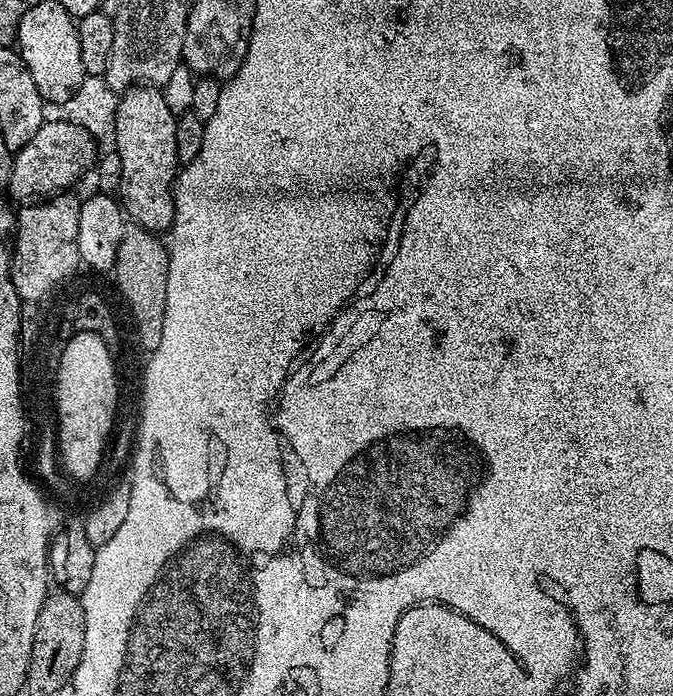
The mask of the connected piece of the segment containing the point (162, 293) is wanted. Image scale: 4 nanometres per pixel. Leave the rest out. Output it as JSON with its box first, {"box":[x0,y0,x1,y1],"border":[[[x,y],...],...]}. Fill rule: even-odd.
{"box":[114,223,168,350],"border":[[[129,223],[122,234],[122,242],[118,246],[114,284],[121,287],[131,297],[136,310],[137,321],[140,321],[140,337],[142,346],[151,350],[162,342],[162,322],[166,318],[166,282],[168,281],[168,254],[166,247],[157,233],[140,224]]]}

